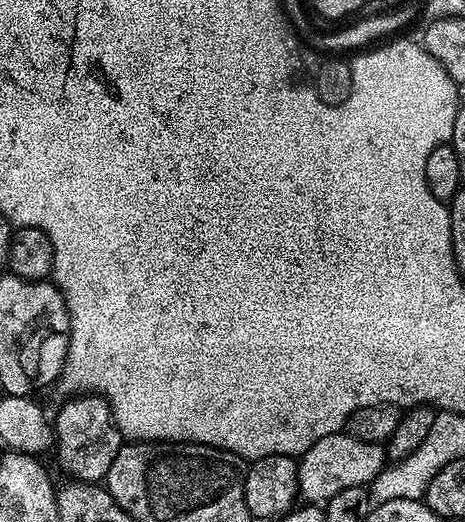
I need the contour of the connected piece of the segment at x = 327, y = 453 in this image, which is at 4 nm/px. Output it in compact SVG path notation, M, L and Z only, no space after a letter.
M347 432L322 436L304 454L299 455L298 494L305 503L323 504L330 501L345 488L367 487L386 467L386 450L381 443L363 442Z

